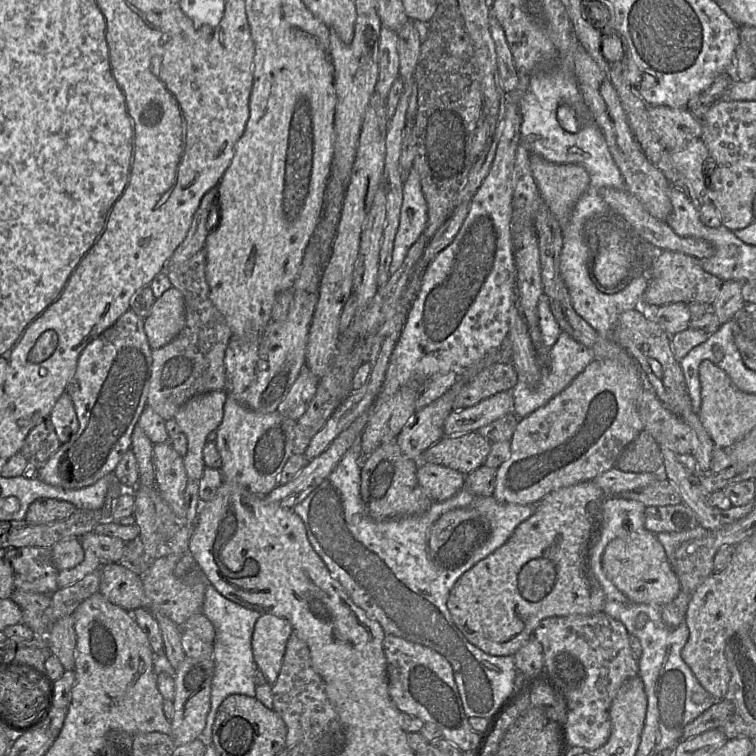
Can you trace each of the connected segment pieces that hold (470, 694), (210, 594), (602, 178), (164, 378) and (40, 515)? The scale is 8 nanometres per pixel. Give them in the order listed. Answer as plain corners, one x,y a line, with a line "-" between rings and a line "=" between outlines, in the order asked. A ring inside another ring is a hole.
358,438
354,442
330,475
292,510
302,519
307,538
327,566
330,575
339,581
354,604
362,609
368,618
377,621
385,634
421,644
441,654
453,669
454,680
466,716
491,719
506,698
513,693
513,683
517,672
514,656
489,655
470,643
453,622
447,608
447,599
460,576
506,543
517,526
533,514
535,504
520,505
499,502
492,495
478,496
464,487
445,501
433,502
430,508
422,514
386,520
374,519
369,515
360,495
360,474
364,460
360,439
-
468,506
477,509
489,519
491,536
467,563
454,570
441,568
433,563
428,553
430,529
444,513
=
209,585
205,592
203,613
215,629
214,651
212,655
215,670
211,685
211,709
207,716
206,727
201,734
201,740
206,745
213,742
212,727
219,706
226,697
232,694
256,697
254,677
258,665
253,657
251,640
256,620
262,613
245,608
225,598
212,585
=
564,66
558,67
553,72
533,70
530,74
528,90
521,99
521,113
521,146
531,154
539,154
552,163
579,165
590,176
590,187
576,202
570,224
586,224
593,217
609,214
611,209
600,196
598,189
612,187
624,190
626,184
611,155
602,130
594,121
584,101
574,72
-
563,104
572,107
578,115
580,129
576,133
566,132
558,123
557,108
=
204,248
182,263
167,264
165,272
172,285
184,297
186,317
184,329
174,340
152,350
147,406
167,421
174,419
180,407
191,398
207,392
225,390
224,357
233,333
223,314
210,299
=
42,498
30,504
24,521
31,525
46,525
65,520
77,511
69,502

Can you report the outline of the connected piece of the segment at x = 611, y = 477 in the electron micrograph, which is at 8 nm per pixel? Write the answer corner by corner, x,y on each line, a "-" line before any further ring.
616,467
598,475
593,481
606,493
606,496
633,491
660,482
656,480
654,473
623,472

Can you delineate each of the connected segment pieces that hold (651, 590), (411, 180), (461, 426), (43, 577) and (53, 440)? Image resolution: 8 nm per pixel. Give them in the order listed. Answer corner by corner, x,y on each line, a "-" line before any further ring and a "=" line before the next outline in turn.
649,531
630,533
612,540
602,555
602,566
607,578
634,603
669,604
681,591
662,544
656,534
=
414,167
403,182
402,193
399,226
389,269
390,275
401,267
410,247
423,233
428,220
427,202
422,192
419,174
=
511,391
497,393
480,403
454,410
444,422
444,436
459,436
476,432
479,428
508,414
514,413
=
45,547
8,548
4,559
14,571
15,590
53,595
58,590
58,570
=
49,419
35,426
24,440
20,450
31,471
42,467
59,449
61,442

